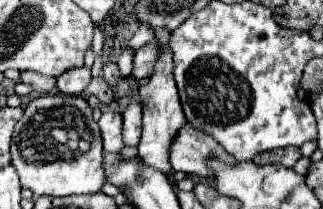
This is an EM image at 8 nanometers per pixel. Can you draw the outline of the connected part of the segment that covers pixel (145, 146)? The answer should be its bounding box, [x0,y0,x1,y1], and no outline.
[139,30,185,176]

